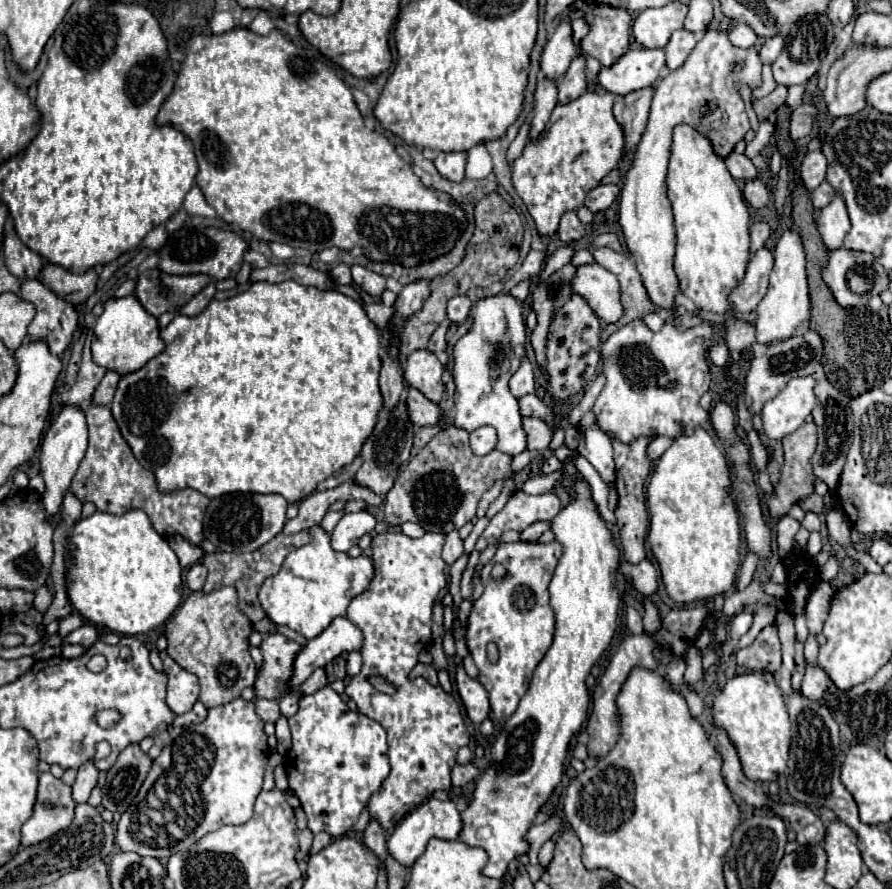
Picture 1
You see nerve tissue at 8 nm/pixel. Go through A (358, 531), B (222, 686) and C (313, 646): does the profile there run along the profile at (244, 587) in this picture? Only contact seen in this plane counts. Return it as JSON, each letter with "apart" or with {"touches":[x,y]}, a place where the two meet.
{"A":"apart","B":{"touches":[236,598]},"C":"apart"}

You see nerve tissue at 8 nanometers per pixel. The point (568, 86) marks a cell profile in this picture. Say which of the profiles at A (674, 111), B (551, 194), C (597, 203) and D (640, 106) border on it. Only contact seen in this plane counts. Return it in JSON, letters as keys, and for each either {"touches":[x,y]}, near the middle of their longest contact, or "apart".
{"A":"apart","B":{"touches":[572,100]},"C":"apart","D":"apart"}

